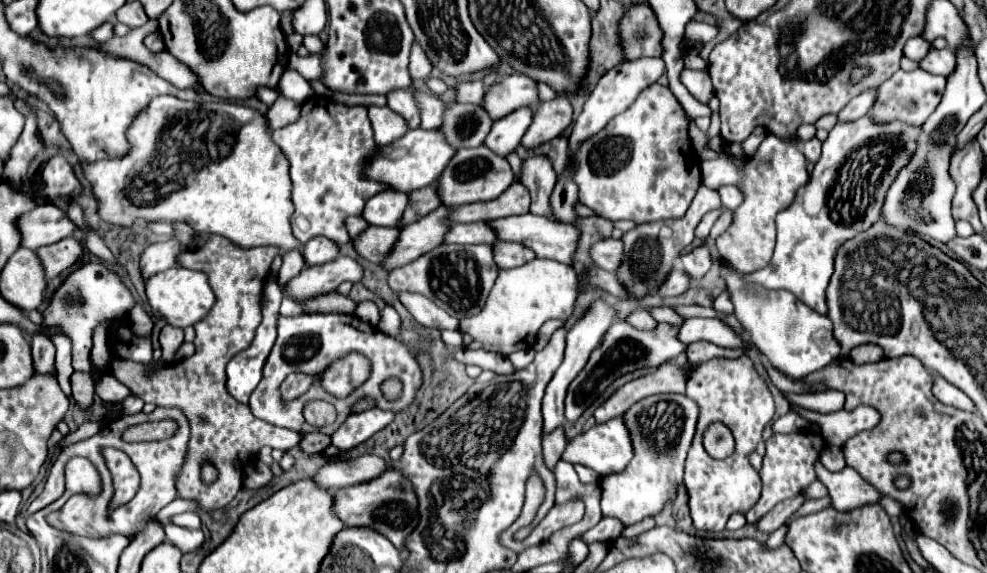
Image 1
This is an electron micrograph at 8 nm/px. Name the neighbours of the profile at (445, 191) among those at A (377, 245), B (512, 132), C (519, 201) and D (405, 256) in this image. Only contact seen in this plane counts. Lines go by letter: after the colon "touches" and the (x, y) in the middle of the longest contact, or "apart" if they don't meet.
A: apart
B: touches (494, 152)
C: touches (484, 200)
D: touches (446, 206)

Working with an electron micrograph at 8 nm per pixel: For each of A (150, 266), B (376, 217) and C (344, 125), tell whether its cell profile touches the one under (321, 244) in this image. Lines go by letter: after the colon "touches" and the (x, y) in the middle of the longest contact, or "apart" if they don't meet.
A: apart
B: apart
C: touches (325, 238)

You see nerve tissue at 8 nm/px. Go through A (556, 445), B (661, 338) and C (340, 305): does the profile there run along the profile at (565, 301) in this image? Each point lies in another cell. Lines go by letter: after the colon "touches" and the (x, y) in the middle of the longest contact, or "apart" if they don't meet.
A: apart
B: apart
C: apart

